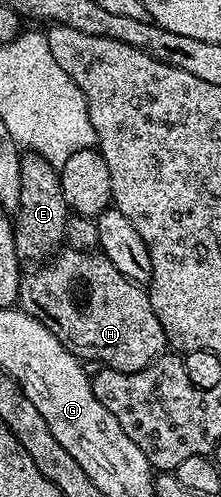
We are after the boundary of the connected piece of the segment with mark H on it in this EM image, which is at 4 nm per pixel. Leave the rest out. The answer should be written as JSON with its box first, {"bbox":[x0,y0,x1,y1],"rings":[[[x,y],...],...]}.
{"bbox":[18,247,166,372],"rings":[[[65,247],[57,251],[51,257],[50,262],[41,263],[33,272],[25,271],[20,277],[20,299],[18,307],[20,311],[30,314],[70,354],[74,354],[82,362],[97,360],[97,365],[105,368],[113,368],[119,372],[137,372],[155,360],[165,351],[166,341],[162,322],[158,322],[158,314],[154,314],[154,306],[150,306],[150,298],[147,291],[141,285],[135,284],[130,278],[126,278],[99,251],[83,252],[77,248]]]}

